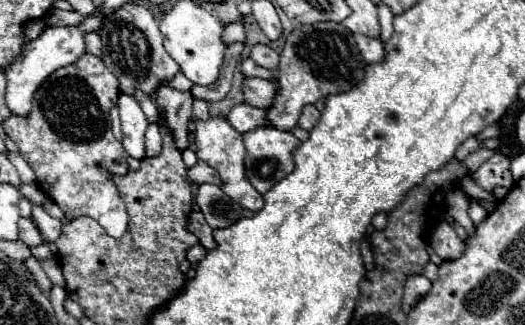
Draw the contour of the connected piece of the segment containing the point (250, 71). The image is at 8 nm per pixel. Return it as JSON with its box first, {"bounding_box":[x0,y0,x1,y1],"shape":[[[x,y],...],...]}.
{"bounding_box":[241,59,271,79],"shape":[[[243,59],[241,63],[241,73],[245,77],[263,77],[263,79],[269,79],[271,77],[271,71],[265,71],[263,67],[257,67],[251,59]]]}

